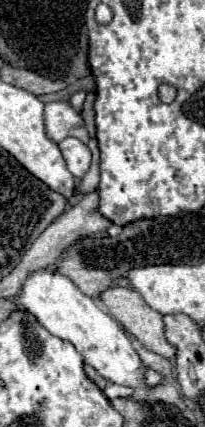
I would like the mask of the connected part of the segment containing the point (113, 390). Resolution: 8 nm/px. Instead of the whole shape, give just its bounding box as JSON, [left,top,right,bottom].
[103,384,131,400]

